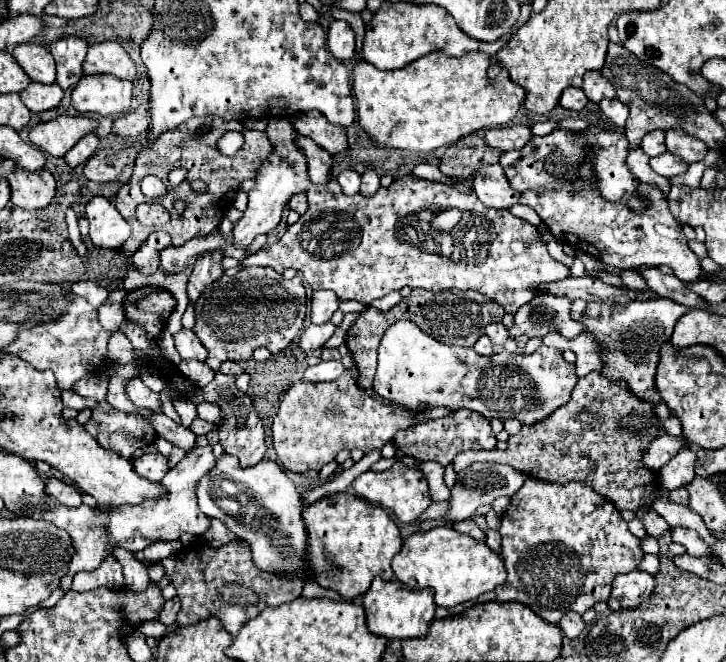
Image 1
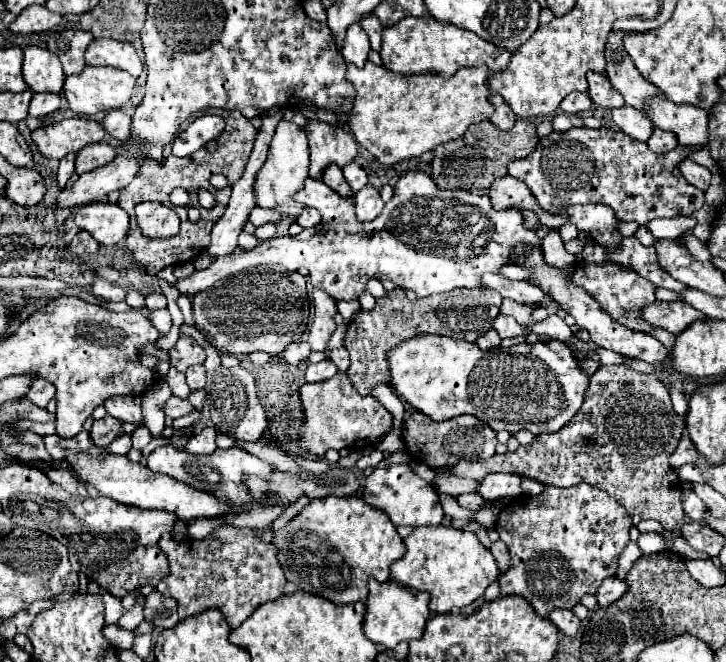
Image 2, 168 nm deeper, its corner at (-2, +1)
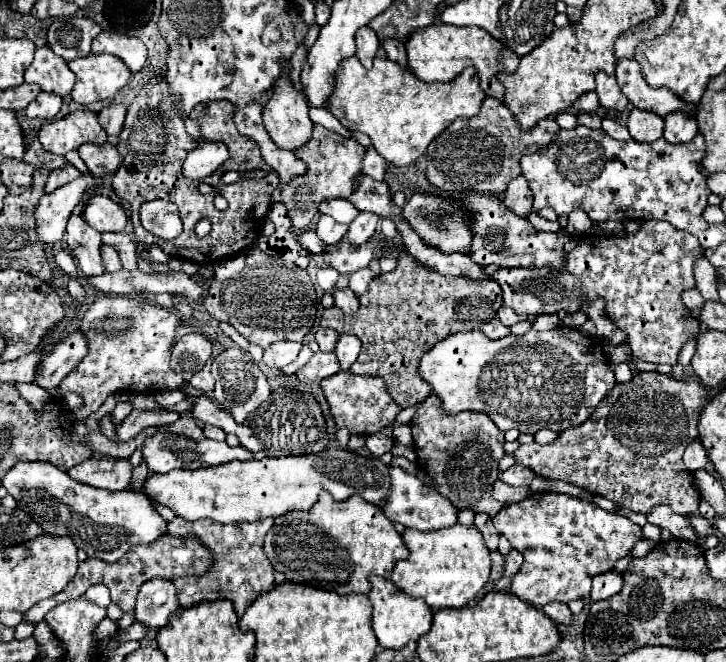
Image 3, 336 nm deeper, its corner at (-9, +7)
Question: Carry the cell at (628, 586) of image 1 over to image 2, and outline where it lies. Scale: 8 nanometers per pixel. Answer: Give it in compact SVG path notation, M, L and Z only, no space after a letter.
M612 576L612 578L606 578L600 586L598 586L598 592L596 592L596 600L598 604L604 608L604 606L610 606L614 600L618 600L622 594L626 592L626 582Z

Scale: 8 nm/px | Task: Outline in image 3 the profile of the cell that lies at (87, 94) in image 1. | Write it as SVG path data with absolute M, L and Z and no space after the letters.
M89 54L87 58L69 62L69 68L77 76L71 98L81 106L113 98L131 78L125 62L113 56Z

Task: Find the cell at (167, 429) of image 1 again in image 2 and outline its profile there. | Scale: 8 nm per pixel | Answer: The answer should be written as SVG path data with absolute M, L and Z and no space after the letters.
M112 396L104 402L104 408L110 416L122 420L122 422L142 422L142 410L140 410L140 398L138 396Z

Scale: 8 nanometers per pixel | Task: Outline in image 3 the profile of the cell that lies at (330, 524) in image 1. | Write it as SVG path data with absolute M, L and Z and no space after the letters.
M321 492L319 502L311 510L287 512L275 518L275 526L265 536L265 554L273 562L273 568L277 572L283 572L289 582L331 590L337 592L339 596L345 596L345 594L369 594L371 590L369 576L377 574L389 578L395 562L409 556L409 548L405 546L401 534L395 530L393 522L389 522L389 518L381 514L379 506L365 502L357 494L343 502L335 502L329 492Z

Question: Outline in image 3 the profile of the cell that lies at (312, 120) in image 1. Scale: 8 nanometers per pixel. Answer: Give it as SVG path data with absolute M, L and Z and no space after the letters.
M323 126L313 128L311 140L305 144L305 150L297 152L297 158L301 158L307 164L307 174L303 178L295 178L285 190L283 190L283 202L289 210L289 218L293 220L295 230L307 230L309 222L317 216L315 204L323 198L347 198L351 190L355 190L355 176L361 172L361 158L365 154L365 148L357 144L353 138L343 138L337 132L329 132Z

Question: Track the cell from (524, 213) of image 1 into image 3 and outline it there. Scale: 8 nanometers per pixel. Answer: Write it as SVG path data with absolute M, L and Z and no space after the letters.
M531 212L529 216L525 216L529 220L529 224L535 228L535 230L543 230L543 232L559 232L561 226L557 222L549 222L545 218L541 218L537 212Z

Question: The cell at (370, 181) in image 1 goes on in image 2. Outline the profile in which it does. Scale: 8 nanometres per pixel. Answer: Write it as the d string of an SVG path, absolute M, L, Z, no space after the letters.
M366 186L354 196L354 206L356 206L356 218L362 222L370 222L382 212L384 202L376 188Z

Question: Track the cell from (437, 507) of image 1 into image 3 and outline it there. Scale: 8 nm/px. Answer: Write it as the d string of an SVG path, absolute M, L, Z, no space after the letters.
M495 480L493 490L491 490L491 496L493 496L497 502L501 502L503 506L521 502L521 500L527 498L529 494L531 494L529 486L517 486L517 488L513 488L513 486L509 486L509 484L501 482L501 480Z

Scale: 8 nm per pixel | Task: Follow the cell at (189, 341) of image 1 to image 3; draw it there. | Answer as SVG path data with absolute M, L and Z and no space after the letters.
M187 334L175 344L171 352L171 366L177 370L177 374L181 374L183 380L191 380L191 376L205 366L211 354L213 346L205 336Z

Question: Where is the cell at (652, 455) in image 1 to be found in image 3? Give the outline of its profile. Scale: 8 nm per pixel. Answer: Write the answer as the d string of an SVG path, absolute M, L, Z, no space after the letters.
M693 440L687 448L685 448L685 454L683 454L683 462L687 466L687 470L699 470L699 468L705 468L709 458L705 454L705 448L701 446L699 440Z

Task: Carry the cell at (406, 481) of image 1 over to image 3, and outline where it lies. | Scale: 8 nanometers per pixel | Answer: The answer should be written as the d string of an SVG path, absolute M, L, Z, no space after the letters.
M389 466L389 476L391 476L391 488L387 498L383 500L383 512L391 522L401 522L409 528L417 530L439 530L439 528L449 528L457 522L457 510L455 506L441 496L437 490L425 486L417 476L409 474L407 470L399 466Z

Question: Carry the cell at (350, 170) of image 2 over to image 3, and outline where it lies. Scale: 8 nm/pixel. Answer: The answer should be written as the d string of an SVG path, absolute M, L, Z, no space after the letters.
M369 148L363 156L363 174L375 178L375 180L383 180L385 174L385 160L373 150Z

